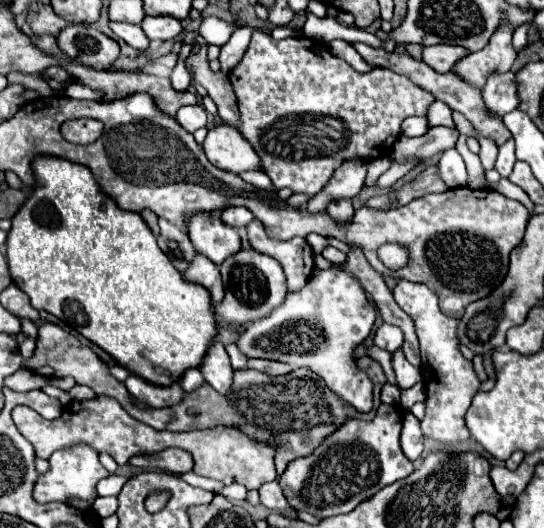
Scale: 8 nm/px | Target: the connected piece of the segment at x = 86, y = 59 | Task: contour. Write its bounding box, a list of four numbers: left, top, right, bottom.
[58,24,120,70]

